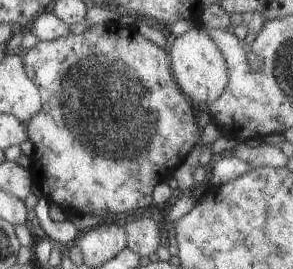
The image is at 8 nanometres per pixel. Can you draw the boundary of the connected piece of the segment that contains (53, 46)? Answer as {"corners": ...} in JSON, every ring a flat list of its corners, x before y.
{"corners":[[117,22,113,25,92,24,77,35,69,33,54,40,39,40,25,51,21,61,26,76,37,86,41,100,39,111,25,122,26,138,32,143,32,153,29,157,31,180,49,203,56,203,60,207,67,219,87,214,109,218,117,213,130,213,152,204,152,189,158,183,165,181,182,163,200,136,201,131,196,124,196,110,193,103,187,101,188,97,179,91,179,86,172,77,168,53,137,33,135,25,122,27]]}

